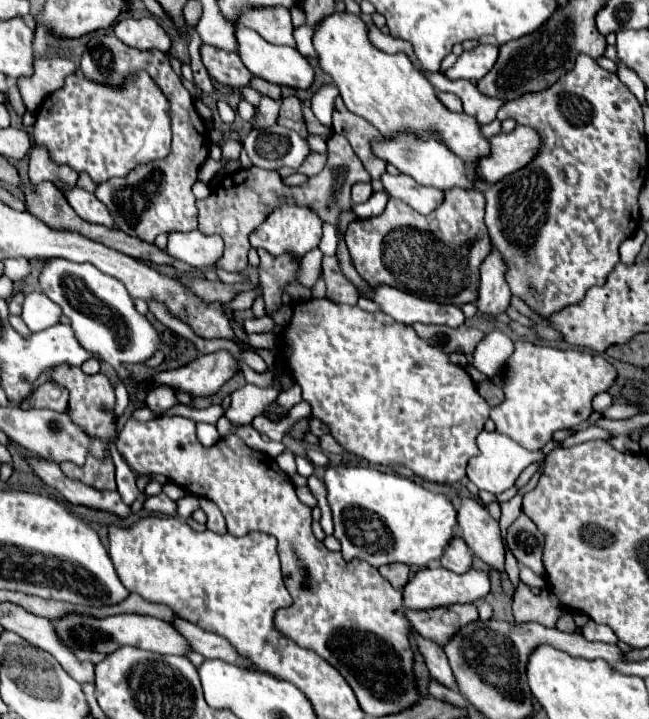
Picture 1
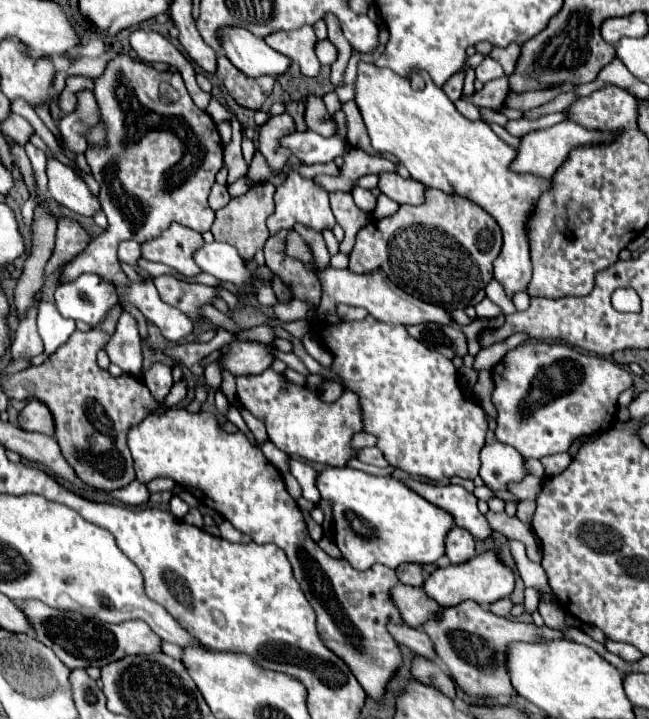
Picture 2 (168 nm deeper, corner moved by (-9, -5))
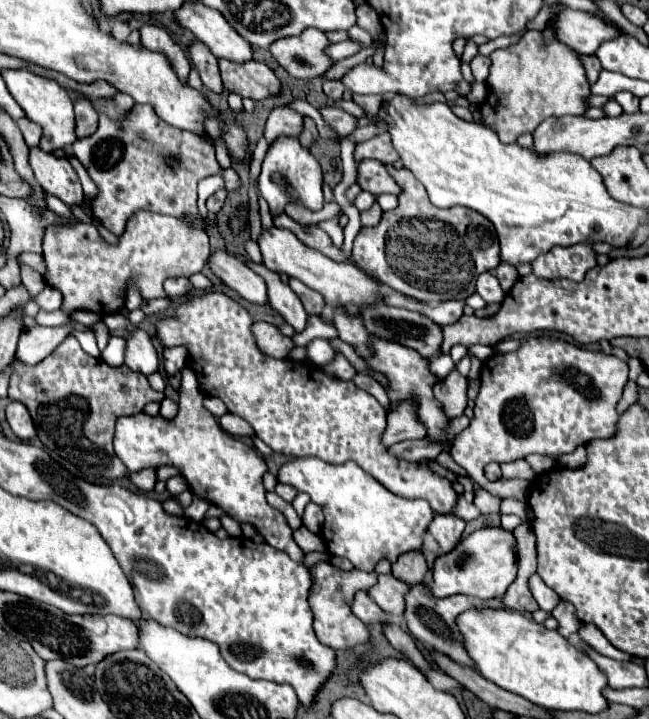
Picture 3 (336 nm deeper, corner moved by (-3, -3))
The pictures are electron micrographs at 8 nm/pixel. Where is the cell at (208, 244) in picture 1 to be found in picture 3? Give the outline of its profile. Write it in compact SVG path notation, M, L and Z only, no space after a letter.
M218 249L208 257L208 267L222 279L230 289L250 303L266 303L266 283L246 263L236 259L232 253Z

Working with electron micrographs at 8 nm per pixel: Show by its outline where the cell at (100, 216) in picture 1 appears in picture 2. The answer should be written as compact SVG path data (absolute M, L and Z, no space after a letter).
M48 159L46 175L48 175L48 193L54 201L84 217L92 217L96 213L96 209L100 207L98 199L90 193L86 183L70 167L62 165L56 159Z

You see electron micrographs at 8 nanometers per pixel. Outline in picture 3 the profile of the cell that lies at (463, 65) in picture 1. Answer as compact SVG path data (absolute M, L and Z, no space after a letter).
M476 55L476 57L472 59L470 67L472 67L472 73L474 73L474 79L476 79L476 81L484 83L484 81L488 79L488 75L490 75L490 59L488 59L488 57Z

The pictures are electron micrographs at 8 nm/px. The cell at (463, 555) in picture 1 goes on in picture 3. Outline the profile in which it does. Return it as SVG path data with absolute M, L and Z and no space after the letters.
M436 515L434 521L430 523L428 531L438 541L442 551L448 553L458 545L458 541L460 541L460 537L464 533L464 525L466 523L456 515Z

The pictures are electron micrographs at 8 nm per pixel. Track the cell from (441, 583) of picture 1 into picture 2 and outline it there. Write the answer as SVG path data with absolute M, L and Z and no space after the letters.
M494 549L484 551L474 555L472 559L460 563L460 565L448 565L448 567L440 567L436 569L424 583L424 591L438 601L442 607L452 607L458 605L462 601L478 601L482 607L492 605L498 599L508 597L514 591L514 583L516 577L512 573L510 567L504 565L504 561L498 557L498 553Z

